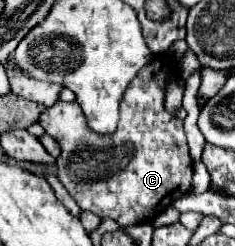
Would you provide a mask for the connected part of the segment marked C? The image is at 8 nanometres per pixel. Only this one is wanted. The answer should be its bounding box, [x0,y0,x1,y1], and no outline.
[39,54,193,226]

